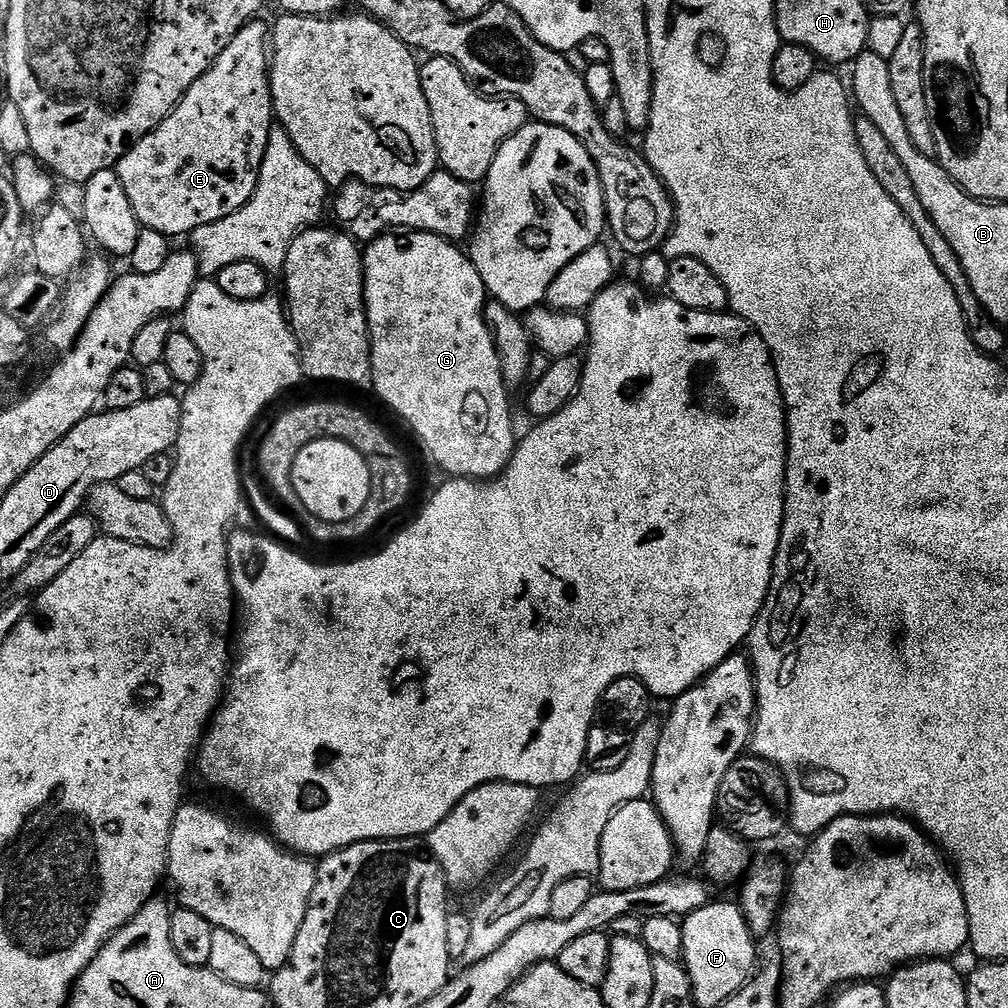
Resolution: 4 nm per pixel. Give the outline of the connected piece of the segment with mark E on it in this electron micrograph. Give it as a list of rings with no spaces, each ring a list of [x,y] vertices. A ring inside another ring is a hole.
[[[257,18],[238,30],[230,46],[218,54],[210,70],[206,70],[206,74],[202,74],[202,78],[198,78],[190,90],[186,90],[179,106],[116,163],[115,170],[118,178],[122,178],[126,198],[130,198],[130,206],[134,206],[134,214],[143,227],[158,230],[169,238],[187,237],[198,230],[198,226],[210,226],[210,222],[218,222],[234,214],[246,206],[254,194],[270,130],[274,126],[272,91],[268,77],[270,28],[262,21],[263,19]]]

